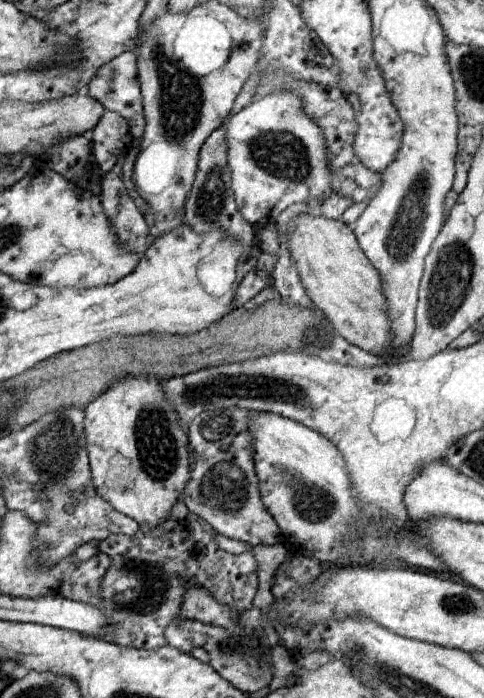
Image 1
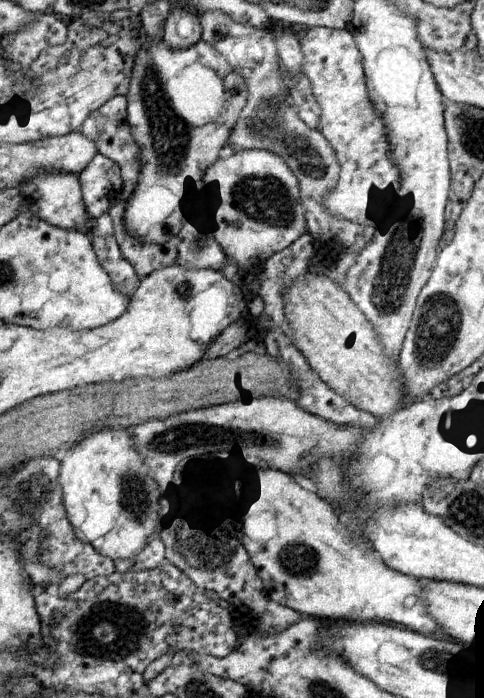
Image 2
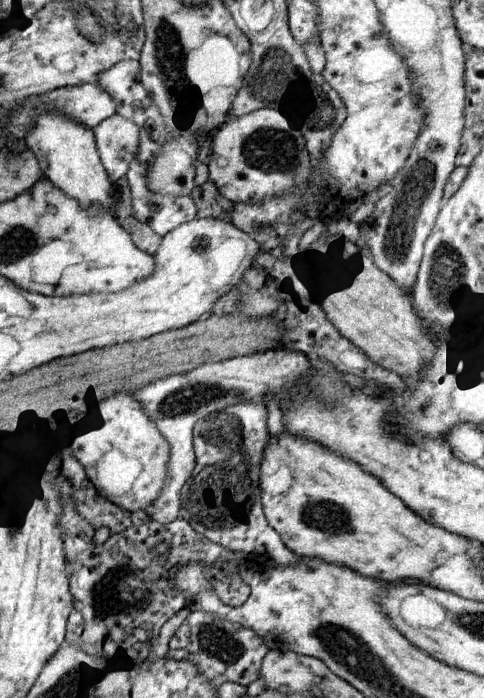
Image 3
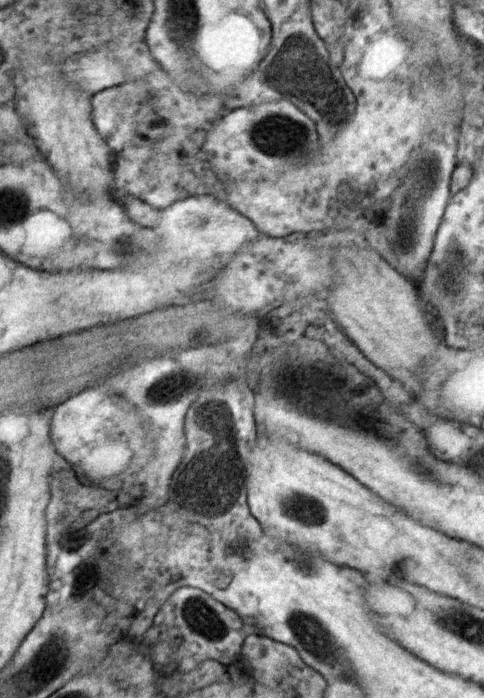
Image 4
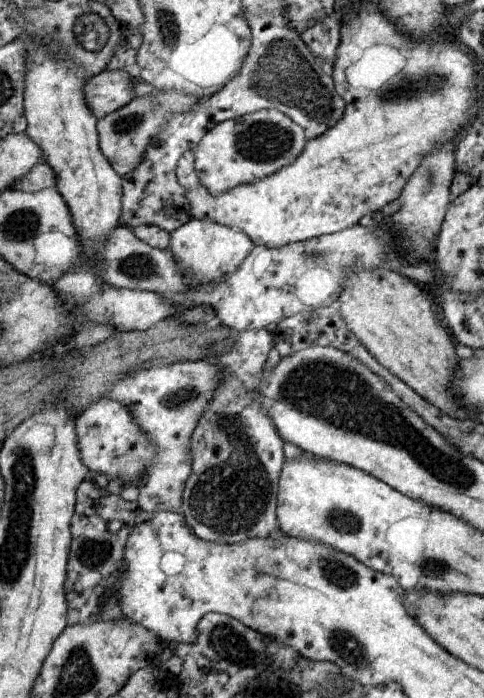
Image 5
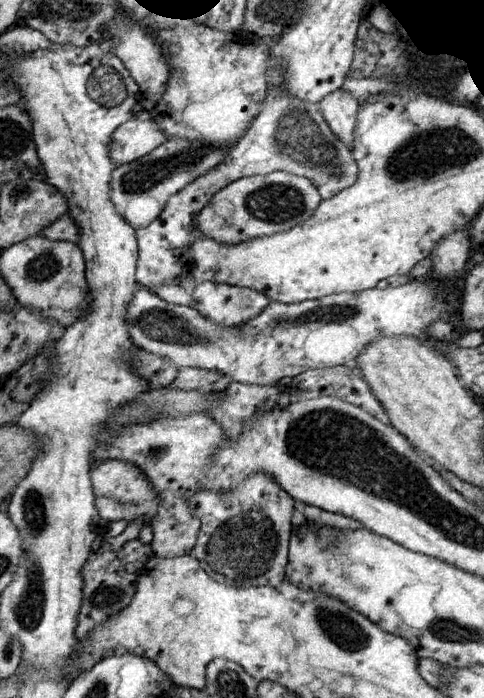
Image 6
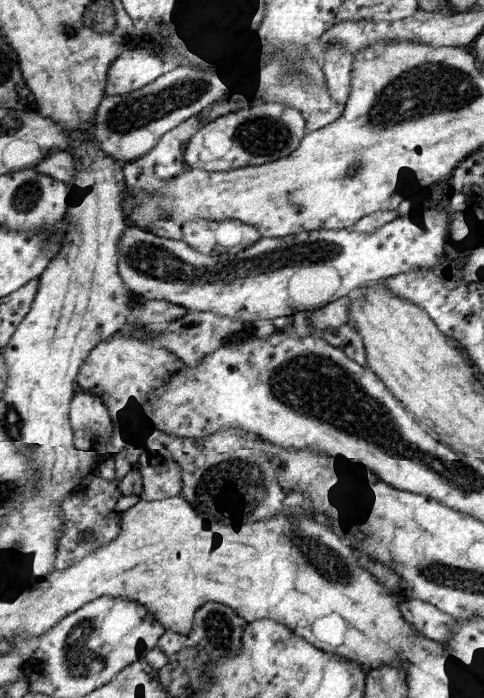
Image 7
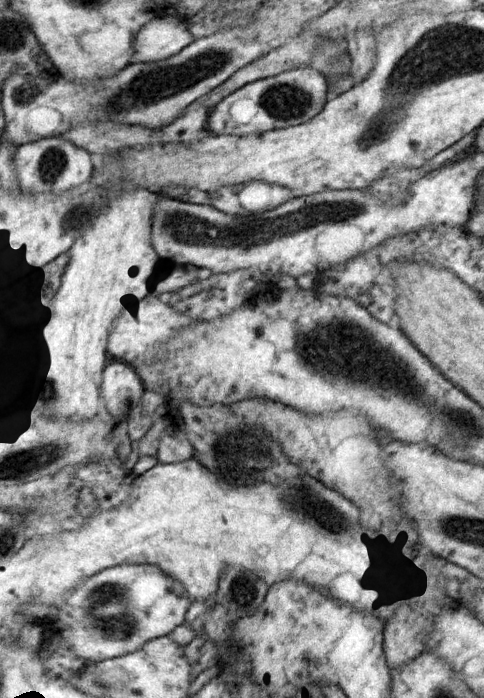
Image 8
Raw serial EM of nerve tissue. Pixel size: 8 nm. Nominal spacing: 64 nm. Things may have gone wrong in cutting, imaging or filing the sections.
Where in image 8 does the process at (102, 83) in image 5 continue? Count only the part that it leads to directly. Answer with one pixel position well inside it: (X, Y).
(168, 36)

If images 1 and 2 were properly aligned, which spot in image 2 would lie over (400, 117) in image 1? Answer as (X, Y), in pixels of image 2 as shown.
(388, 169)

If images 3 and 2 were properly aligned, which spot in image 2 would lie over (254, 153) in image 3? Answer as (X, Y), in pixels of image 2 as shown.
(242, 197)

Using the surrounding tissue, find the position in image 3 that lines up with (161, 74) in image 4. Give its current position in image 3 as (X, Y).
(154, 104)

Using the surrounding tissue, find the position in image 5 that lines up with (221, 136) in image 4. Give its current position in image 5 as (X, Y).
(211, 151)

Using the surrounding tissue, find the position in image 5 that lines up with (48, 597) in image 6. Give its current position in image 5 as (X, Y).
(33, 548)

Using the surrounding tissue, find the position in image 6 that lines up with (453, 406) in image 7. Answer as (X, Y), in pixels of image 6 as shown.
(481, 461)

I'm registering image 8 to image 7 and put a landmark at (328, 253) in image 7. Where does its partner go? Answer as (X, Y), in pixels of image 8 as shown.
(353, 211)

